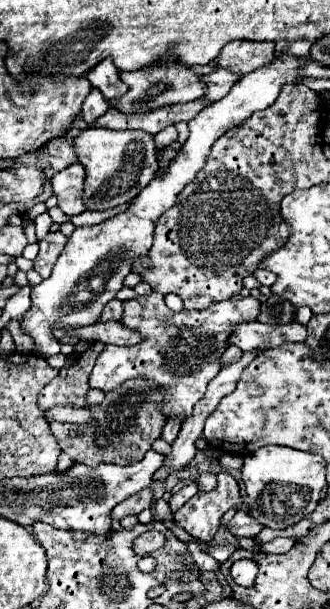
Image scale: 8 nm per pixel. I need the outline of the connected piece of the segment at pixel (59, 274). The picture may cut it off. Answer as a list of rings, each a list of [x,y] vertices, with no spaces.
[[[281,53],[281,57],[273,57],[269,65],[263,69],[255,69],[253,73],[247,73],[233,85],[229,95],[225,95],[221,101],[211,103],[205,107],[195,119],[189,121],[191,135],[183,149],[177,153],[175,161],[171,161],[167,175],[153,179],[135,199],[129,211],[115,215],[111,219],[105,219],[99,225],[91,227],[77,227],[73,235],[69,237],[63,253],[59,255],[53,273],[43,283],[35,285],[31,289],[31,307],[21,319],[21,327],[27,335],[35,341],[35,351],[47,343],[47,329],[51,329],[53,323],[67,323],[69,327],[83,327],[93,325],[99,321],[105,305],[119,293],[123,287],[123,279],[127,277],[133,259],[147,255],[153,243],[153,229],[157,219],[175,205],[177,195],[181,189],[195,179],[199,169],[205,165],[209,151],[213,143],[225,135],[229,129],[237,127],[245,119],[249,119],[253,113],[267,109],[273,105],[273,101],[279,97],[279,91],[285,83],[303,83],[305,79],[297,77],[297,69],[305,65],[305,57],[289,57],[289,53]]]

